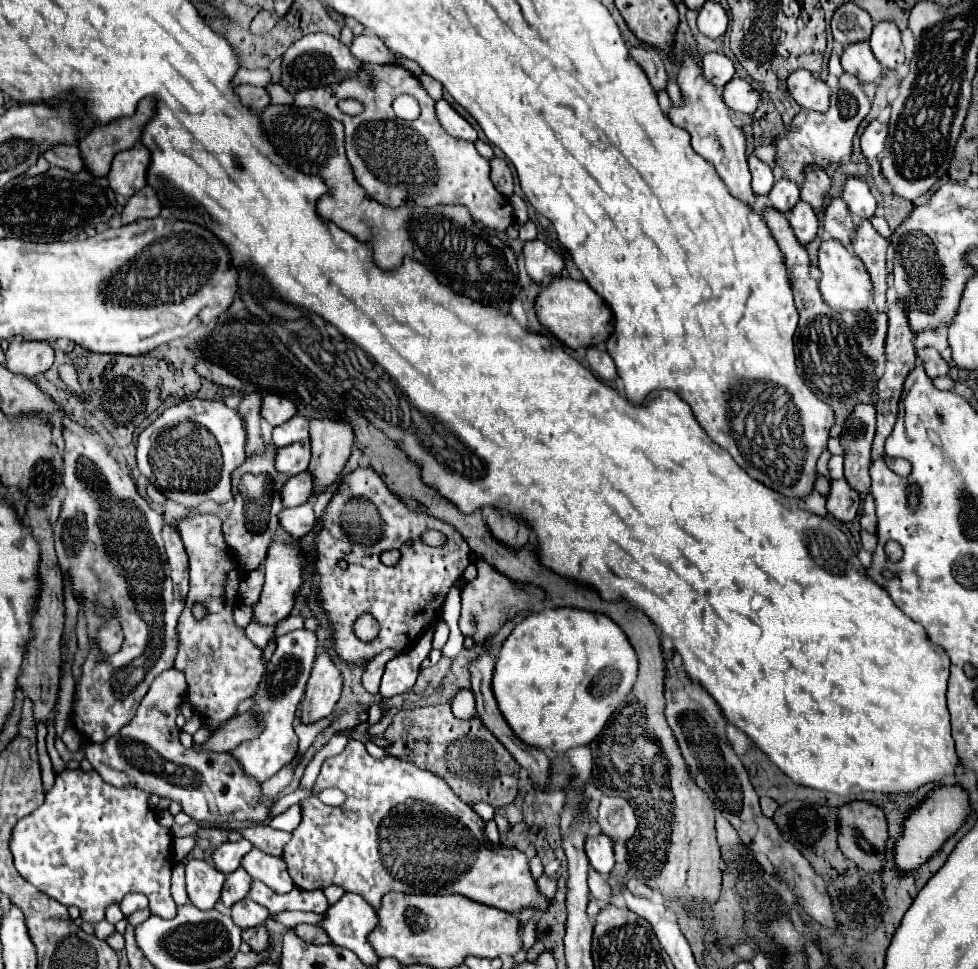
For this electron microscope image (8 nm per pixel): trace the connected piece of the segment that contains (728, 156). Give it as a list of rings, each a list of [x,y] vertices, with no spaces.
[[[685,58],[685,64],[679,70],[677,76],[683,102],[685,106],[681,108],[671,108],[669,120],[681,128],[685,128],[691,134],[691,146],[697,154],[701,154],[707,162],[711,162],[729,188],[731,196],[741,200],[743,204],[753,206],[755,204],[755,194],[751,190],[751,174],[747,168],[747,156],[745,156],[745,136],[739,126],[735,126],[729,118],[729,108],[723,104],[723,98],[717,94],[715,86],[709,84],[701,76],[701,68],[693,58]]]

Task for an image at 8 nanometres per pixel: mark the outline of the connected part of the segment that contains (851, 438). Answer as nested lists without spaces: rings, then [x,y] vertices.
[[[855,404],[851,416],[847,416],[843,434],[839,436],[845,450],[845,480],[853,490],[869,488],[871,444],[875,434],[875,406]]]

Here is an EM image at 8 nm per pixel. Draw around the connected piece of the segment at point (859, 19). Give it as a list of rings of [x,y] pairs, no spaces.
[[[855,4],[839,6],[831,20],[833,38],[837,42],[841,42],[843,46],[847,46],[851,42],[867,40],[871,34],[871,28],[873,28],[871,16]]]

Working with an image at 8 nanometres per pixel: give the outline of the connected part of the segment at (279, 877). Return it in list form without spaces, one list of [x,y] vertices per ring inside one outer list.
[[[251,848],[251,852],[247,852],[243,856],[241,866],[247,872],[251,872],[251,876],[255,880],[265,882],[271,890],[275,890],[279,894],[287,894],[295,888],[281,856],[269,856],[259,848]]]

